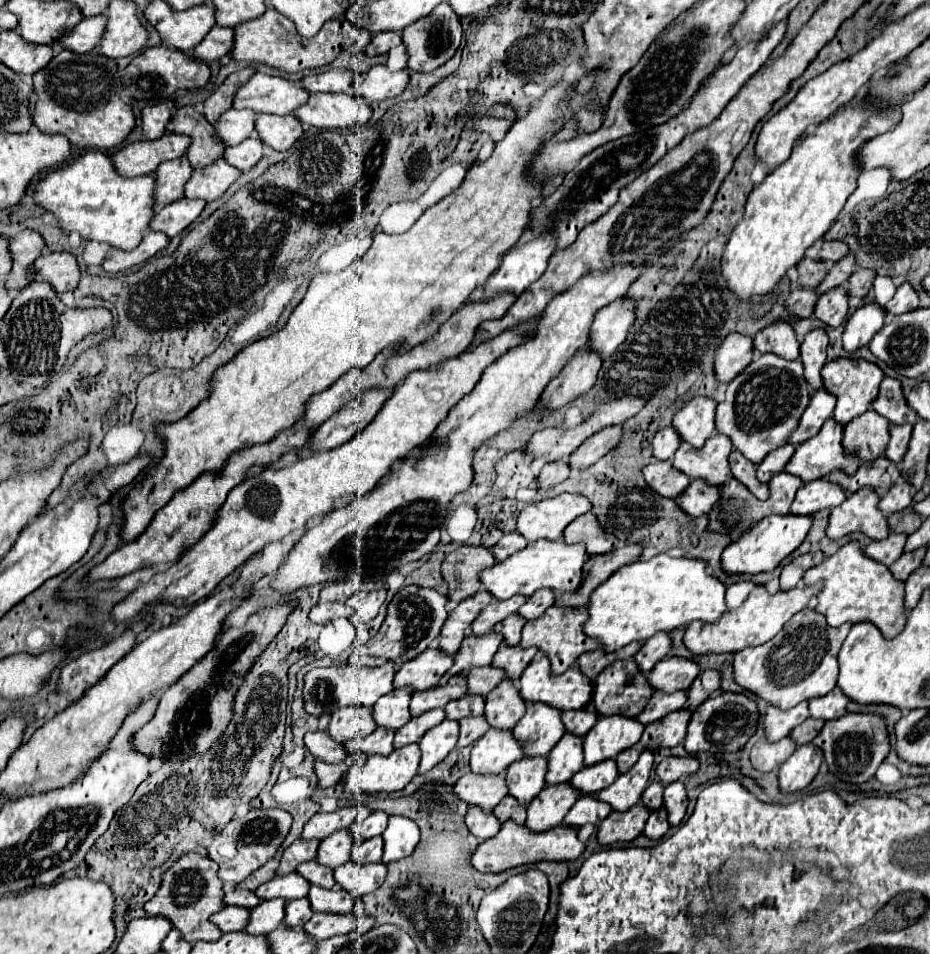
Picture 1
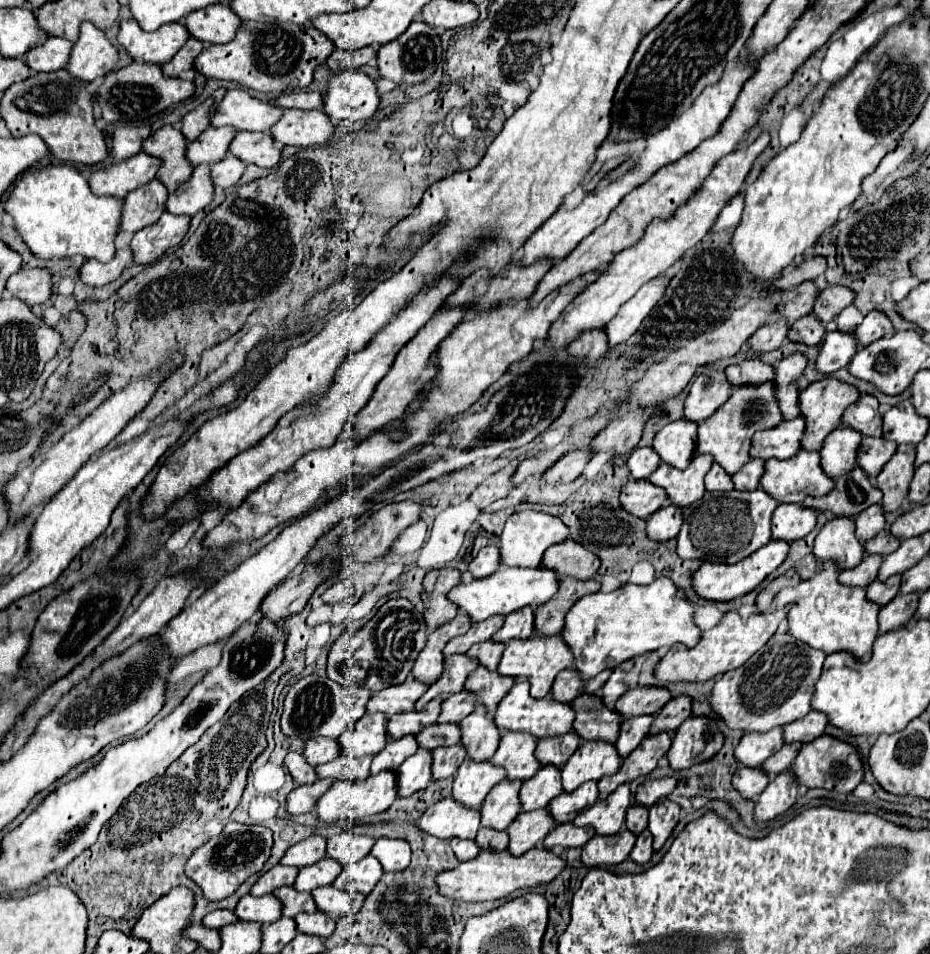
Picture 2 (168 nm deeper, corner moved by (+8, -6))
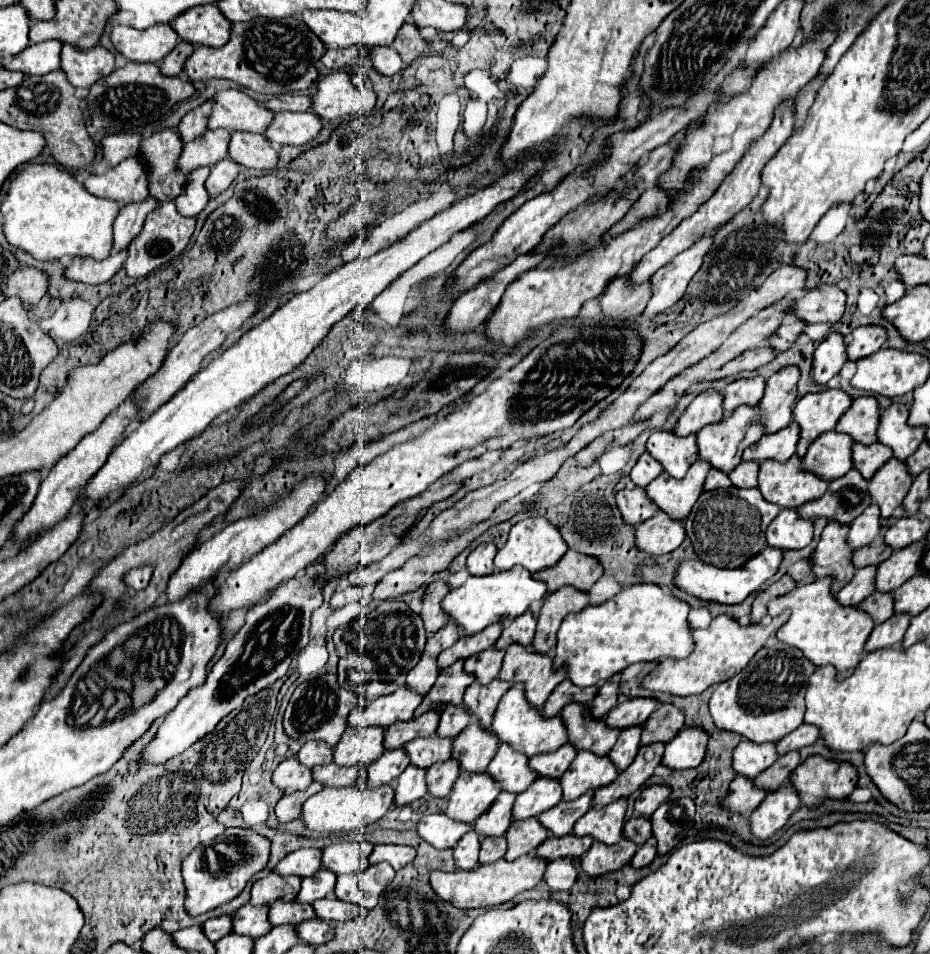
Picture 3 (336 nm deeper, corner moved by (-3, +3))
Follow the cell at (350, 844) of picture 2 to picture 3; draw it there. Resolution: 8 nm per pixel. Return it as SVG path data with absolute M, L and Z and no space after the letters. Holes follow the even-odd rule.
M343 840L329 844L323 850L323 868L335 874L361 872L369 866L369 856L373 852L373 844L367 840Z

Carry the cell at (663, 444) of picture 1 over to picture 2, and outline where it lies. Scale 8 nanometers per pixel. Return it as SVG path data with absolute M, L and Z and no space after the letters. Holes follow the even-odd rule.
M636 447L626 465L628 465L628 471L630 471L630 479L648 479L656 469L658 469L658 463L660 463L660 457L656 457L654 449L650 447Z

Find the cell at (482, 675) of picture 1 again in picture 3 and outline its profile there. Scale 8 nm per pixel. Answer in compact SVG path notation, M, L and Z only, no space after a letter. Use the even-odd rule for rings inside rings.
M449 704L441 712L441 722L437 728L439 736L451 736L455 738L467 724L473 722L471 712L465 708L465 704Z

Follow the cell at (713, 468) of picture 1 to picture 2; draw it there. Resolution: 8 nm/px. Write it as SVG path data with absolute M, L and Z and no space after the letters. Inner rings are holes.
M696 453L694 459L690 461L688 469L678 471L666 463L662 463L650 477L648 481L656 487L662 487L670 499L672 505L676 507L688 507L694 501L698 501L706 489L704 489L704 475L712 467L712 457Z

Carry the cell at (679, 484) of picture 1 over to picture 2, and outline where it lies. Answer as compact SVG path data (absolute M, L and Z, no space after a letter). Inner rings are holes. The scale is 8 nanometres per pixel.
M628 481L622 487L620 493L620 505L624 511L632 513L634 517L646 519L660 507L668 505L668 495L664 495L664 489L650 485L648 481Z

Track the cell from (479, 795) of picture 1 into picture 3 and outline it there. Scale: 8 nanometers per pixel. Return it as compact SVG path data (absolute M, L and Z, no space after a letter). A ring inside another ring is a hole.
M433 812L429 816L423 816L417 826L419 836L439 850L453 848L459 842L459 838L469 830L473 830L473 824L453 820L445 812Z

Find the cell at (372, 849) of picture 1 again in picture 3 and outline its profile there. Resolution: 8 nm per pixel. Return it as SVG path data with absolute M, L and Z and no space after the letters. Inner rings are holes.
M387 862L373 864L359 874L339 874L335 896L341 900L357 902L363 910L371 910L377 904L383 888L393 880L393 876L395 870Z

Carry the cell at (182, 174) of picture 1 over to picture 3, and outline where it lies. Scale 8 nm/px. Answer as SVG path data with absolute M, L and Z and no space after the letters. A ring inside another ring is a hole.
M149 196L143 202L129 202L121 208L115 224L113 224L113 250L125 250L127 244L141 232L145 218L159 206L159 200Z

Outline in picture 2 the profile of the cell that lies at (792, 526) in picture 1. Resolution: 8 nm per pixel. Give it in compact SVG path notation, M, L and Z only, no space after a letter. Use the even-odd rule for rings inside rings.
M770 541L768 545L760 547L752 557L746 557L744 561L736 565L714 565L714 563L704 563L698 567L698 571L692 575L692 589L698 597L708 599L708 601L732 601L738 599L750 591L754 591L774 569L782 565L782 561L788 555L788 543L786 541Z

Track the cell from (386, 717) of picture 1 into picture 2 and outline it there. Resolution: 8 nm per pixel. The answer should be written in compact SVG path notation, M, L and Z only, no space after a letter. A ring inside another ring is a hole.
M382 713L364 715L340 739L340 755L364 757L376 755L386 745L386 717Z

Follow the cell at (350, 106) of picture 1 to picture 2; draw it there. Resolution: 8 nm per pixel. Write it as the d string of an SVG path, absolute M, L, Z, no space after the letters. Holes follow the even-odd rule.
M284 109L276 125L272 125L270 135L280 145L312 147L324 145L334 133L334 125L322 111L300 111Z

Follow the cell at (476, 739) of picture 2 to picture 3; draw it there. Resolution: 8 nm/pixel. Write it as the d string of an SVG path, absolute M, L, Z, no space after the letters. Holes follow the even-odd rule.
M479 720L471 722L455 740L451 756L461 762L461 768L467 772L485 772L499 748L499 738L481 728Z

